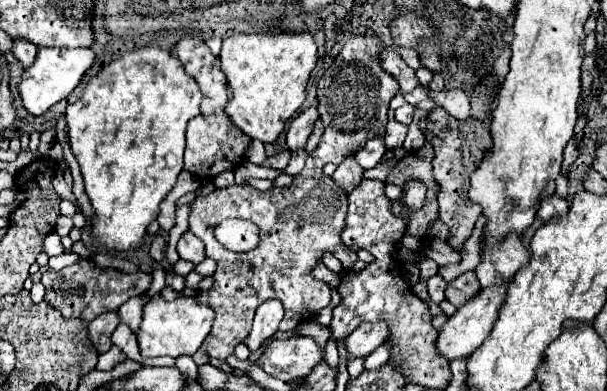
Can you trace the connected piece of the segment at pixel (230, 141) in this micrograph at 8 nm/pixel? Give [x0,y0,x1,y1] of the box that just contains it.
[175,37,251,181]

